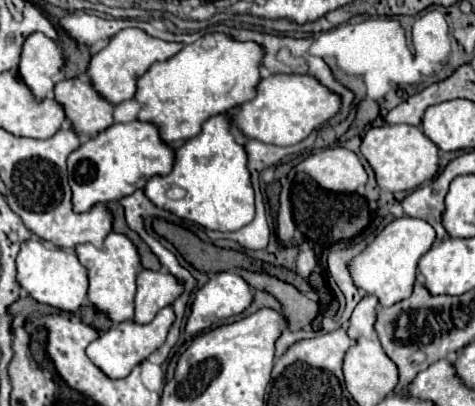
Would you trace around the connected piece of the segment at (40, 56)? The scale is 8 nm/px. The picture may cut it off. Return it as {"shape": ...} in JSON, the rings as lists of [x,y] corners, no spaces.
{"shape":[[[34,32],[26,38],[20,58],[20,78],[30,86],[36,98],[44,98],[56,84],[56,78],[64,66],[64,54],[56,40],[42,32]]]}

